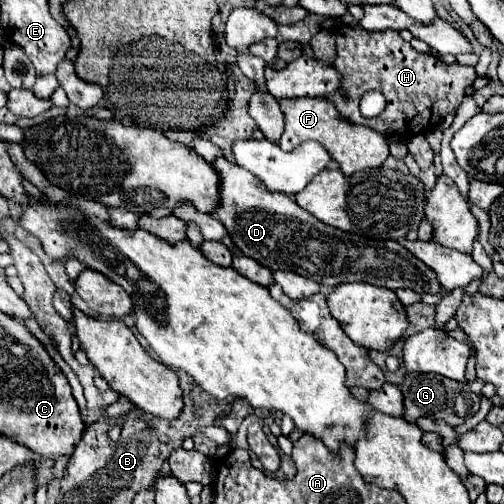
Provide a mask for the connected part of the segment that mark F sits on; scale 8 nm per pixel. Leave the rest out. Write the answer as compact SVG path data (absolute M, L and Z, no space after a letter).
M299 97L299 99L279 101L279 103L281 103L281 111L285 115L285 131L279 139L279 147L283 151L291 151L305 141L317 141L329 151L331 159L339 165L339 171L345 177L351 177L353 173L363 171L363 169L375 169L375 167L383 165L385 159L389 157L387 137L379 137L379 133L375 133L373 129L367 129L363 125L349 123L345 117L341 117L337 113L337 109L327 99L319 99L319 97L301 99Z

